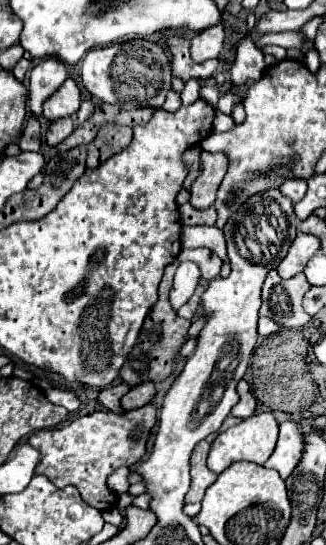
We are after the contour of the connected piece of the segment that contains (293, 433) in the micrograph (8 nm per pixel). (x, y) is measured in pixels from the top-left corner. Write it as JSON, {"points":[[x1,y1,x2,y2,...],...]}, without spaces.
{"points":[[294,422,280,424,280,436,272,456,264,462,266,468,274,468,282,478,288,478,298,464,298,456,302,454,302,430]]}

